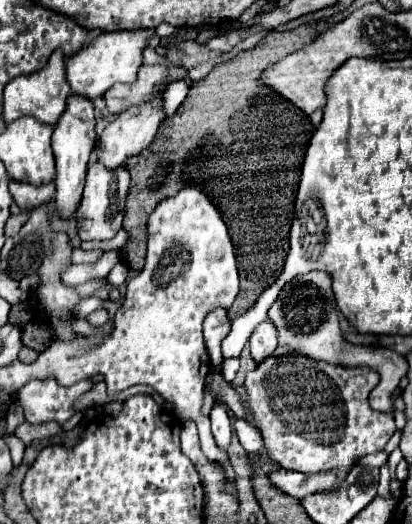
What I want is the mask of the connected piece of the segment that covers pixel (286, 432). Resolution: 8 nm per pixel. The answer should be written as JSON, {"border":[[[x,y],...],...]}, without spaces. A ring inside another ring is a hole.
{"border":[[[304,355],[268,357],[250,373],[250,389],[248,389],[250,405],[248,407],[258,423],[258,429],[266,441],[270,455],[284,469],[300,471],[306,475],[316,471],[338,469],[338,481],[342,481],[342,477],[346,477],[346,471],[354,465],[358,457],[382,451],[388,439],[396,431],[394,417],[388,413],[374,411],[368,403],[368,393],[374,389],[378,381],[380,379],[376,379],[376,373],[368,367],[344,369],[344,367],[328,365]],[[266,377],[268,377],[268,383],[270,383],[270,377],[274,377],[274,395],[266,393]]]}

